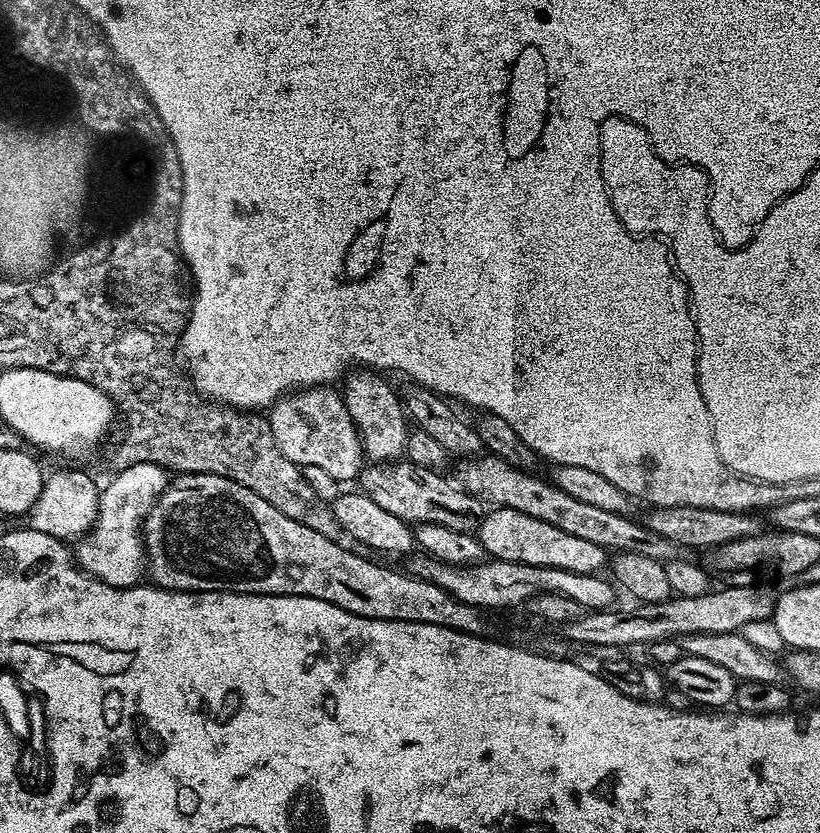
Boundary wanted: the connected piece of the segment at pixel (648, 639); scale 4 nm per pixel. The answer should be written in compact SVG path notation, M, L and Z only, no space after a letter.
M768 582L759 584L732 584L728 588L709 590L696 597L684 597L673 595L671 598L658 601L656 604L637 603L637 608L629 612L616 612L617 610L588 610L576 620L571 620L559 625L561 632L568 640L574 640L578 644L593 644L596 648L624 648L627 644L644 644L651 646L656 640L670 640L679 638L686 633L705 632L706 634L726 634L727 632L740 632L746 626L746 622L758 620L770 620L776 609L776 603L781 600L781 593L772 589Z

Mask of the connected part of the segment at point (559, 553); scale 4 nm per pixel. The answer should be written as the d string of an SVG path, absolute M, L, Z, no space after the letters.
M503 506L491 510L493 512L483 513L478 525L478 539L485 553L493 560L550 566L558 570L570 570L574 574L600 574L609 563L609 553L602 546L594 546L594 542L578 538L575 534L566 534L566 530L550 526L550 522L530 518L530 514L522 514Z

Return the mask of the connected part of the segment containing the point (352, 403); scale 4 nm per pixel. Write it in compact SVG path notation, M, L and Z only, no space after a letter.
M352 370L342 380L344 405L360 436L360 447L372 462L392 462L403 457L410 433L401 397L384 380L387 379L375 370Z

